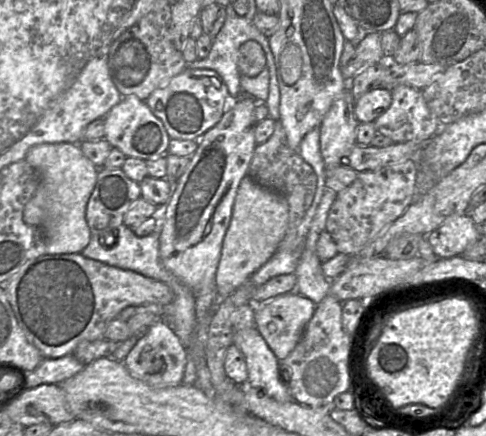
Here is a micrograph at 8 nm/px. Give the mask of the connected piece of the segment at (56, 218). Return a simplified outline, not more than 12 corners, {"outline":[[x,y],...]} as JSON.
{"outline":[[78,144],[33,146],[39,184],[24,221],[46,254],[90,242],[98,168]]}

